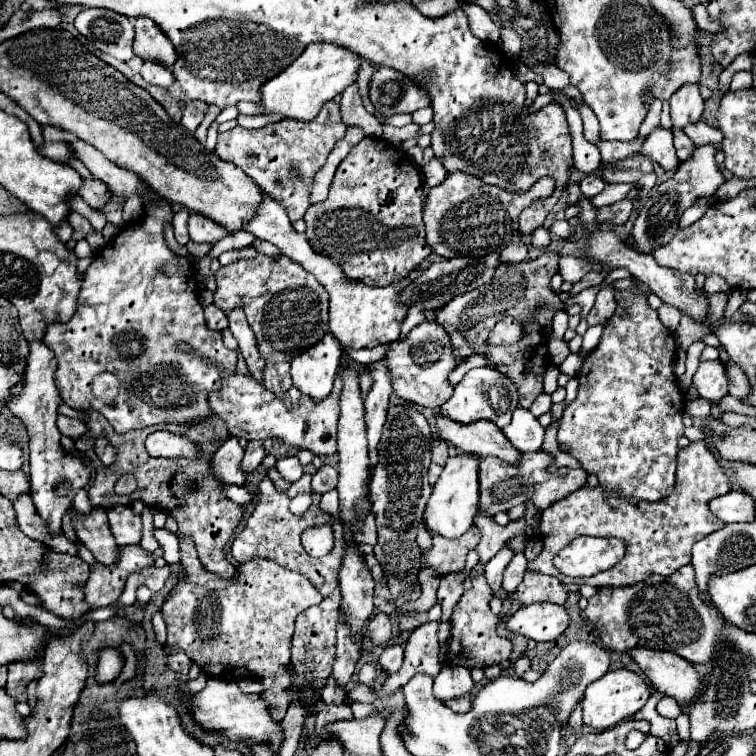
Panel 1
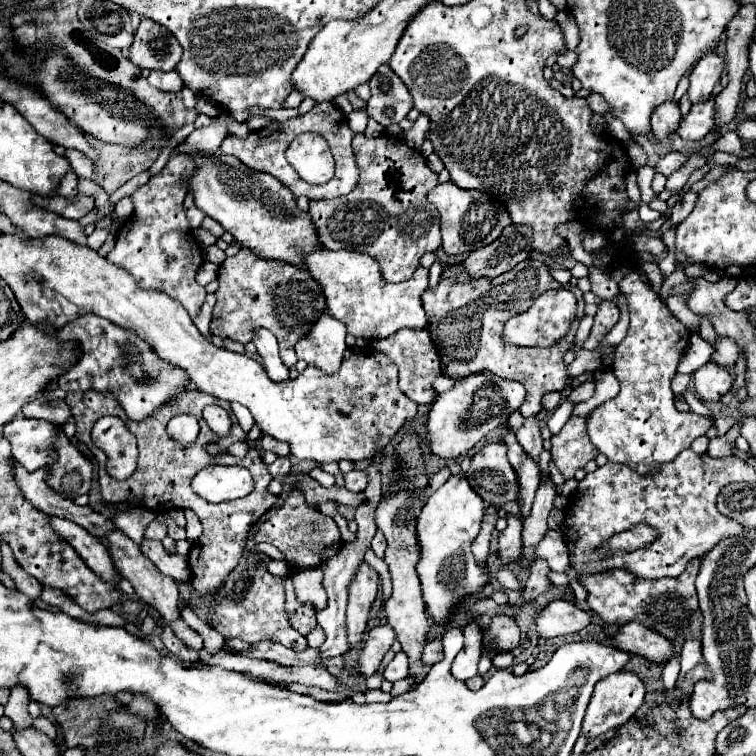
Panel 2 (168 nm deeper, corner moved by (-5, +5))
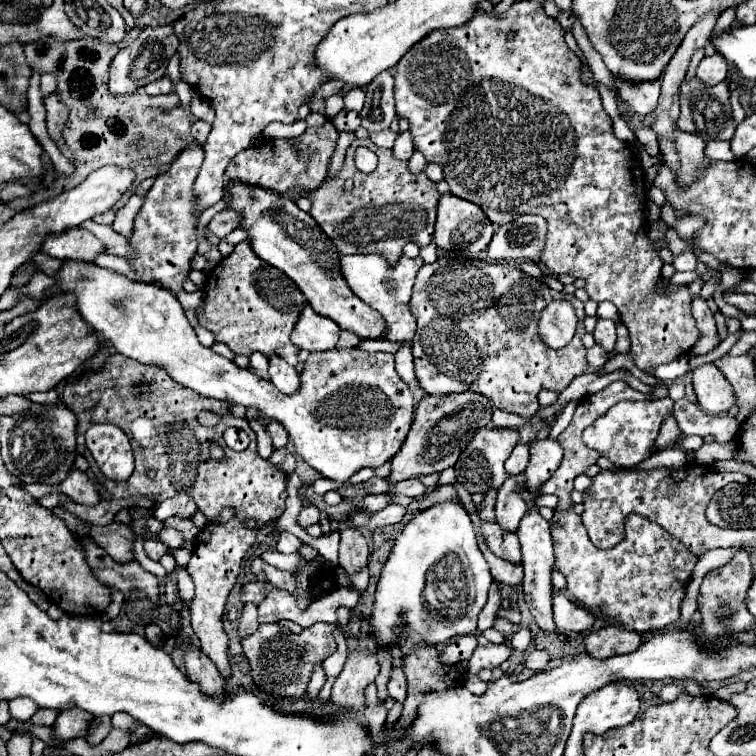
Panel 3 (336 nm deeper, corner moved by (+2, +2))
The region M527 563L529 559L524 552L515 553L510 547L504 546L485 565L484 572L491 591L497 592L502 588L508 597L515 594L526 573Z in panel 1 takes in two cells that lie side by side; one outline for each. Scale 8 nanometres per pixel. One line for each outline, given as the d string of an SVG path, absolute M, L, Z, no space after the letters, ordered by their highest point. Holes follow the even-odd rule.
M510 547L502 548L498 551L488 564L485 565L485 575L487 577L487 583L489 583L491 591L497 592L501 589L503 583L503 574L506 566L510 564L510 560L513 559L515 552Z
M518 552L515 553L513 559L510 560L510 564L506 566L501 588L506 591L508 597L515 594L516 587L518 587L519 583L523 580L527 570L527 563L529 563L529 559L527 559L525 553Z

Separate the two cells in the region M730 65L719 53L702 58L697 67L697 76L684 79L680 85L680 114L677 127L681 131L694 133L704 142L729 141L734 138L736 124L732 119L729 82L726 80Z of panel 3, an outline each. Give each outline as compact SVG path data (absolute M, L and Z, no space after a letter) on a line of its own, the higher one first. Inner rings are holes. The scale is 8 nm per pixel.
M719 53L702 58L697 67L697 76L705 85L714 86L726 80L730 65Z
M698 76L693 79L684 79L680 85L680 114L678 116L677 127L681 131L694 133L701 137L704 142L729 141L734 138L736 124L732 119L732 109L730 103L730 89L728 80L721 81L717 85L705 85Z

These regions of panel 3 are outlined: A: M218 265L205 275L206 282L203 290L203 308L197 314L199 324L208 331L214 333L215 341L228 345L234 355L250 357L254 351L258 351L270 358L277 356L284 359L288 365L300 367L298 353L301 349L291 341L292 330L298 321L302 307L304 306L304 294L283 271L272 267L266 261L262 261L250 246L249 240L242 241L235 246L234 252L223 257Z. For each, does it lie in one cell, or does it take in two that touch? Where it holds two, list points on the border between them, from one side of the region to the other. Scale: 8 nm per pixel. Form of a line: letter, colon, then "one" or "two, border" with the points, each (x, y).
A: one

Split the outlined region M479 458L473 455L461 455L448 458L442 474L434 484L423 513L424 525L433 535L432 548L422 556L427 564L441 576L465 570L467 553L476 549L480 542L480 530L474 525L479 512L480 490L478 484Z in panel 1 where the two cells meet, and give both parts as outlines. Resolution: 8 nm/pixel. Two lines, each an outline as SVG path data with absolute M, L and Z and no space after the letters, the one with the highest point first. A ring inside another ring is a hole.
M461 455L448 458L442 474L434 484L423 513L424 525L430 533L449 539L461 537L474 525L479 512L480 490L478 484L479 458L473 455Z
M472 525L466 534L454 539L434 535L432 548L423 554L422 563L441 576L465 570L468 565L467 553L476 549L480 539L480 530L475 525Z

